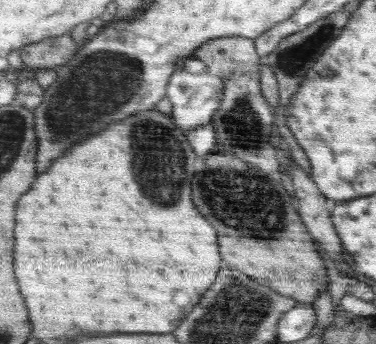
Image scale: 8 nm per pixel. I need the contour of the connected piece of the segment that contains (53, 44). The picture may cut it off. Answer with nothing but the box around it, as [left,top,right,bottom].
[19,34,80,69]

